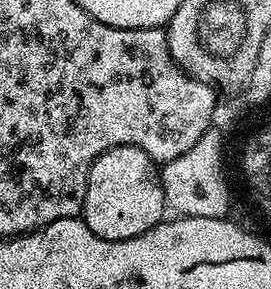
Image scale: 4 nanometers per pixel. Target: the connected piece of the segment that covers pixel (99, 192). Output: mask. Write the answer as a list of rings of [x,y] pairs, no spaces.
[[[111,147],[106,153],[98,156],[88,166],[86,197],[82,218],[84,224],[98,237],[103,239],[129,239],[134,235],[146,233],[165,218],[166,188],[160,184],[160,173],[157,164],[142,149],[137,147]]]

